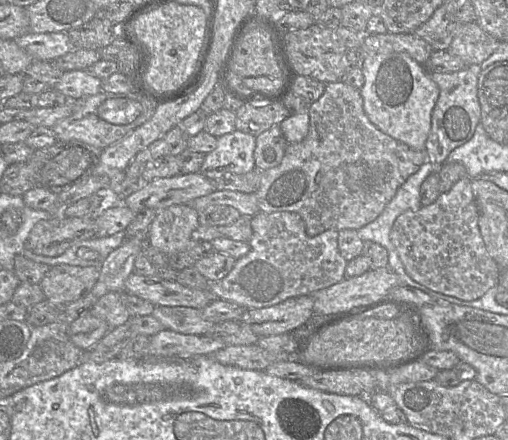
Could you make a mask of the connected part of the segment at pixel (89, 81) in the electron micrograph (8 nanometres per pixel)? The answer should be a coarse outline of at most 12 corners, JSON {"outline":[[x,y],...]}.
{"outline":[[87,70],[66,71],[53,89],[70,100],[101,91]]}

